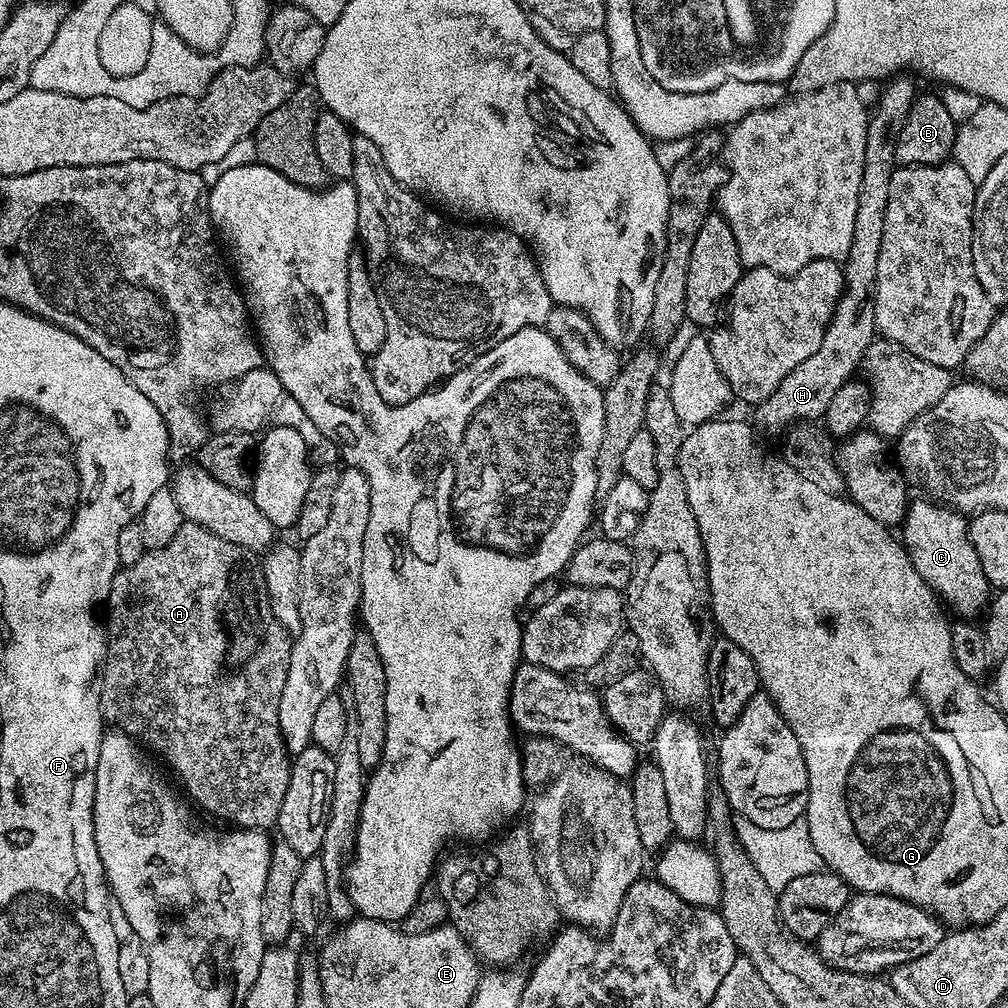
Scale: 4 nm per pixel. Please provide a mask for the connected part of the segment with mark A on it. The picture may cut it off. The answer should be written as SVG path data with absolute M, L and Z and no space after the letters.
M185 522L164 548L145 551L144 556L134 562L134 566L121 567L117 571L106 597L106 608L107 604L106 651L98 677L100 713L104 715L105 721L127 732L133 741L139 742L149 753L157 752L172 767L173 774L184 783L189 796L187 799L197 809L205 808L210 815L229 820L229 825L238 828L275 829L276 819L282 810L282 798L286 798L286 786L290 786L292 769L290 753L284 746L284 737L280 735L278 702L282 698L282 686L286 686L286 670L290 670L293 637L289 636L270 610L264 570L257 557L247 548L226 542L226 538L218 538L202 526Z

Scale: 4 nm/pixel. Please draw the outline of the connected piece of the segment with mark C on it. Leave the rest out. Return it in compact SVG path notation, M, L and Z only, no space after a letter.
M931 498L919 499L909 503L902 525L902 543L910 562L914 570L918 570L920 580L932 588L947 607L949 604L957 617L976 618L989 603L990 585L986 574L982 574L978 550L974 550L974 542L970 542L965 513Z

